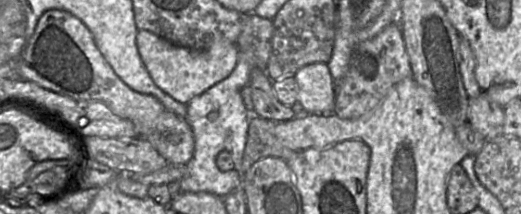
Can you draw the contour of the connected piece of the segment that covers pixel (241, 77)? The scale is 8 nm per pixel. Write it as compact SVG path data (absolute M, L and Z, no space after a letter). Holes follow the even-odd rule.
M238 49L238 63L232 73L187 103L185 119L192 129L195 145L194 154L185 165L185 175L180 179L180 193L208 192L224 198L241 187L244 176L239 171L243 161L250 118L255 116L254 111L247 110L241 90L248 85L251 70L254 67L256 66ZM221 151L228 151L231 154L234 162L233 170L222 172L217 167L216 158Z

